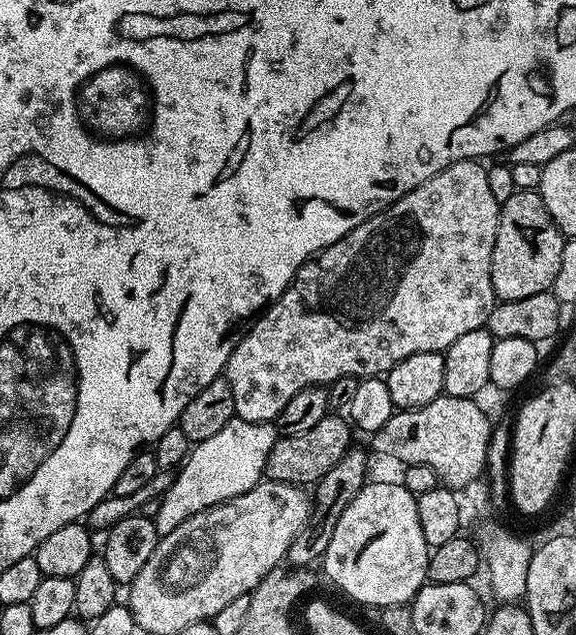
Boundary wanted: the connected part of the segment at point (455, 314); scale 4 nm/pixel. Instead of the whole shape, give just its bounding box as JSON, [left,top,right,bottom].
[223,160,501,422]

